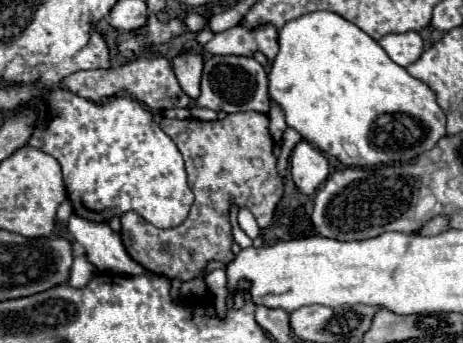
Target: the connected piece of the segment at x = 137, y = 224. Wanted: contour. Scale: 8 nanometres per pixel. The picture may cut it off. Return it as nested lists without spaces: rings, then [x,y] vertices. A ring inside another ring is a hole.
[[[230,113],[226,119],[222,121],[202,121],[202,119],[168,119],[164,117],[160,121],[160,129],[172,137],[172,141],[176,143],[176,147],[180,149],[184,161],[186,161],[186,173],[188,173],[188,185],[194,191],[196,199],[192,203],[192,209],[188,213],[188,217],[174,229],[156,229],[150,223],[144,223],[144,219],[138,213],[124,213],[120,217],[122,221],[122,243],[126,247],[126,251],[130,253],[132,259],[136,259],[142,267],[146,267],[148,271],[156,273],[156,275],[166,275],[170,279],[180,279],[180,281],[190,281],[196,279],[202,269],[206,267],[208,261],[222,261],[222,263],[230,263],[232,261],[232,225],[230,225],[230,207],[236,205],[238,209],[246,207],[252,211],[252,215],[256,217],[260,229],[268,229],[274,223],[274,211],[276,205],[280,203],[282,195],[284,195],[284,179],[278,175],[276,169],[276,157],[272,153],[274,149],[274,141],[268,129],[268,117],[264,113]],[[254,159],[262,159],[262,165],[256,167]],[[182,247],[190,249],[192,255],[192,263],[182,263],[178,259],[178,251]]]

